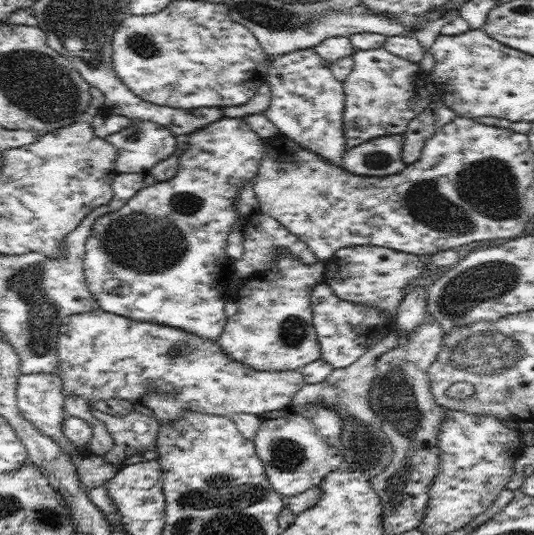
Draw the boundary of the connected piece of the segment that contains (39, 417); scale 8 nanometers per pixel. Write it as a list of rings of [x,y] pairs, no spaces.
[[[34,373],[34,374],[21,374],[18,377],[17,384],[17,403],[21,415],[35,426],[38,430],[42,431],[43,435],[52,437],[57,443],[62,445],[62,448],[73,458],[76,462],[91,455],[91,451],[82,451],[80,447],[75,447],[68,437],[64,436],[62,432],[63,421],[66,419],[67,414],[64,411],[64,398],[62,392],[63,382],[59,375],[52,373]]]

